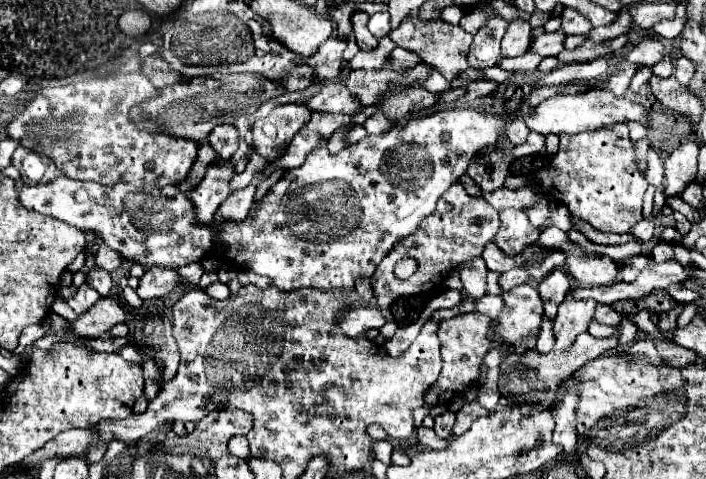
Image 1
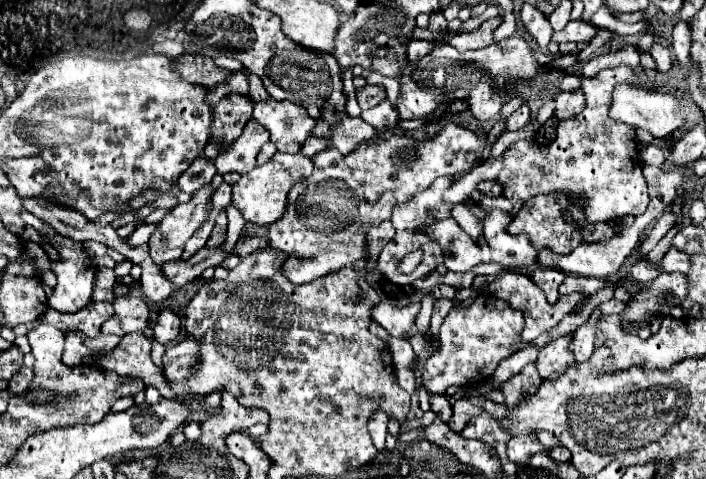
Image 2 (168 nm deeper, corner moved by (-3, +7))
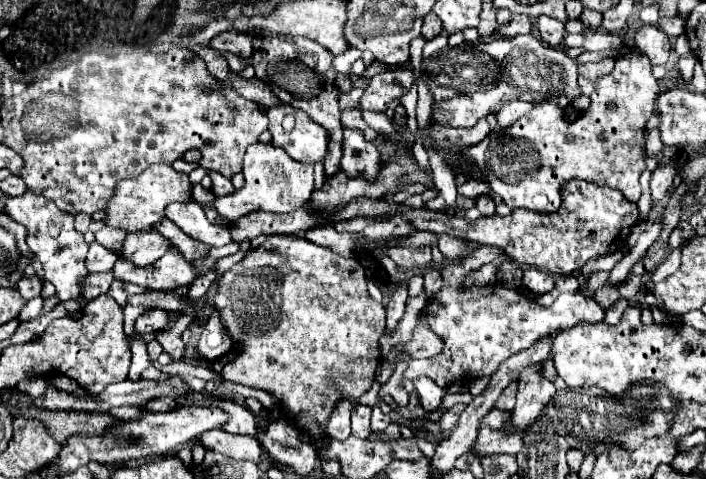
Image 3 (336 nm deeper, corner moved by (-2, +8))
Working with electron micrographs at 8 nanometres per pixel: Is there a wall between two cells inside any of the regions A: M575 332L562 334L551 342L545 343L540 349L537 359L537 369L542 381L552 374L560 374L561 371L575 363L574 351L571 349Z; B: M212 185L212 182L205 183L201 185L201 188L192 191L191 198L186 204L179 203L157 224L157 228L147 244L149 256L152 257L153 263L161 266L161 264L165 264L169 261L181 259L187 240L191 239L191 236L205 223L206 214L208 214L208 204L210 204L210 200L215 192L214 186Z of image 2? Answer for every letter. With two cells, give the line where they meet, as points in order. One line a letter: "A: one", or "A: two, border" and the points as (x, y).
A: one
B: one

